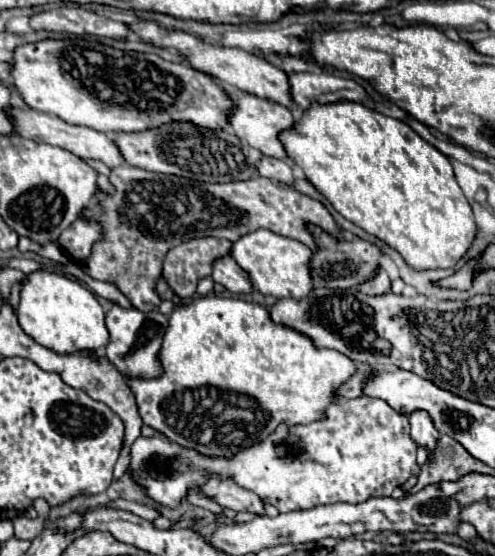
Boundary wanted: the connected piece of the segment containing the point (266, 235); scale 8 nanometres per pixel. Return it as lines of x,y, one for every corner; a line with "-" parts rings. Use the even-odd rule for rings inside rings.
256,230
232,244
232,258
250,274
254,288
274,298
300,300
314,290
310,282
310,254
312,250
306,244
270,230

